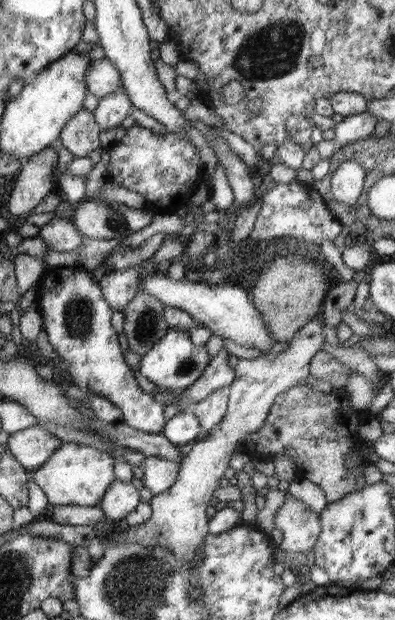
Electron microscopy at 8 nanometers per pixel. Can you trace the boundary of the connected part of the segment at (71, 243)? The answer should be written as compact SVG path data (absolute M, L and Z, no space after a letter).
M54 215L49 222L39 227L38 236L44 239L49 248L61 252L73 252L84 241L84 235L75 225Z

